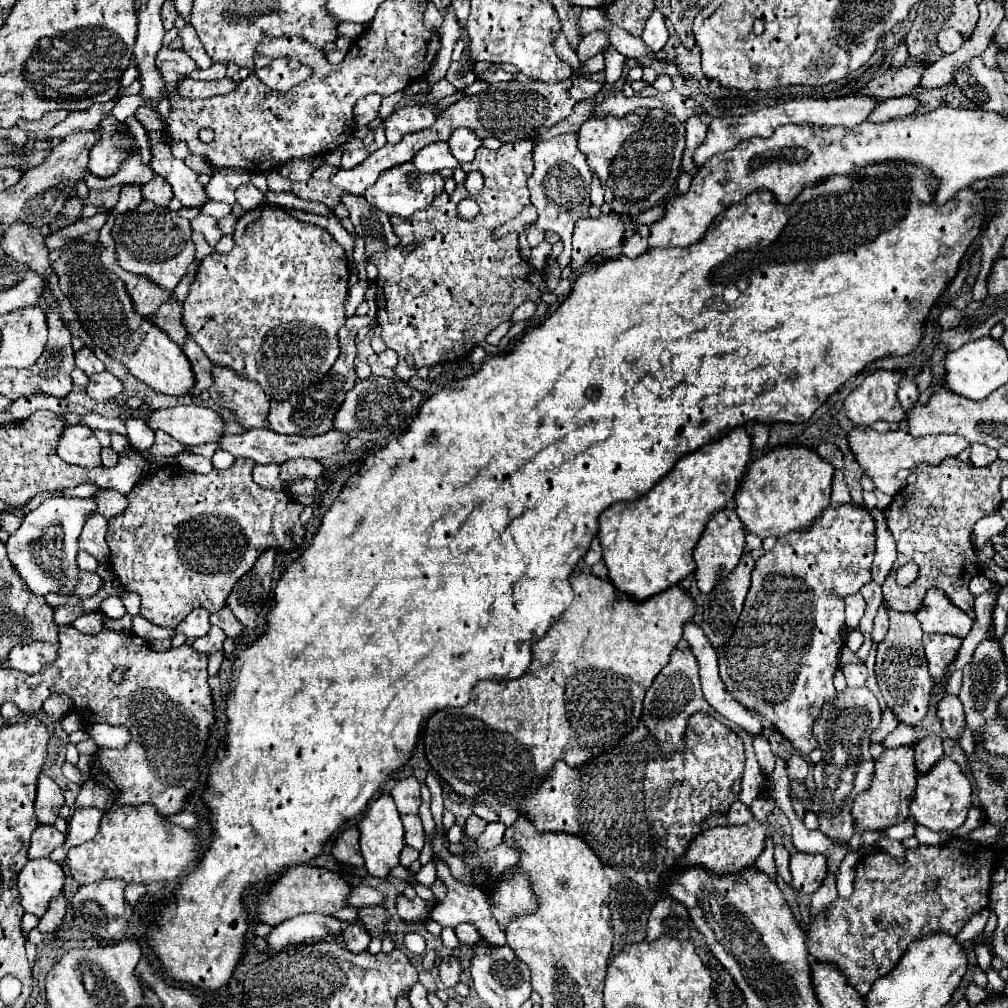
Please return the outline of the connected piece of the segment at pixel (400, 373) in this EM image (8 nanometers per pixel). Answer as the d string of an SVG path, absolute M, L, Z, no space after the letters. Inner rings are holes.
M530 140L502 144L496 152L480 146L476 158L464 164L466 172L478 170L484 176L484 188L478 194L470 194L464 184L456 184L452 194L438 194L426 210L410 218L390 216L390 224L402 246L384 250L382 254L370 254L368 262L374 262L378 268L376 320L382 326L386 346L398 354L394 368L396 380L408 382L422 366L460 362L476 346L486 348L490 356L502 354L530 322L512 324L500 346L486 344L486 336L500 322L510 320L512 312L526 300L538 304L538 318L548 310L548 304L542 302L544 290L532 286L528 280L532 268L520 256L518 236L492 238L500 224L518 216L530 204L526 182L532 174L532 148L534 144ZM464 198L474 198L480 204L480 214L474 220L460 220L456 214L456 202ZM410 242L416 242L418 248L412 254L404 254L404 246Z

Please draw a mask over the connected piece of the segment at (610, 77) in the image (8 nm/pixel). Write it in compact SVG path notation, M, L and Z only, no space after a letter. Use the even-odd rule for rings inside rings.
M610 46L605 54L605 65L608 65L606 68L606 84L614 84L620 80L622 72L624 72L624 64L626 64L626 58Z

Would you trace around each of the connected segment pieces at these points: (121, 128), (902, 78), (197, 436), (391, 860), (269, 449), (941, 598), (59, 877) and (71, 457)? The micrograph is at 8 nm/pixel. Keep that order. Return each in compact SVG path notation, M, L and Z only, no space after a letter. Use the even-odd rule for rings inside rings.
M106 116L100 122L102 138L96 142L94 148L90 148L90 160L88 170L98 178L108 178L118 172L122 160L136 152L138 146L128 132L128 126L118 122L112 116Z
M908 56L902 68L886 70L882 76L868 82L864 92L868 96L882 98L882 100L894 98L894 96L908 96L920 84L926 66L930 66L930 62L922 62Z
M176 406L154 410L146 424L156 432L164 430L184 446L216 442L222 436L224 422L218 412L202 406Z
M382 794L378 800L374 800L374 804L366 812L358 828L360 828L360 852L364 858L364 868L372 876L386 878L388 872L394 866L398 866L398 856L400 850L404 848L404 826L390 794Z
M260 428L260 430L248 430L240 436L222 436L218 440L218 446L222 450L228 450L234 458L248 458L248 460L254 460L256 464L282 464L292 458L312 458L312 460L328 458L344 450L348 446L348 440L350 440L348 434L342 434L340 430L330 430L322 436L306 438L306 436L282 436L268 428Z
M942 590L926 592L922 608L916 612L916 618L926 634L950 634L966 638L972 626L972 618L956 608Z
M28 860L28 864L18 874L18 892L22 896L22 906L26 912L42 918L48 904L62 892L64 886L62 866L48 860Z
M84 424L68 426L58 444L58 454L62 460L84 468L100 466L100 450L102 446L92 434L92 428Z

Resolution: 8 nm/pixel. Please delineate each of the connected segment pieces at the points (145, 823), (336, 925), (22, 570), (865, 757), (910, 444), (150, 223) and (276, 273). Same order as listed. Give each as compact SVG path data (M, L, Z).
M112 806L100 822L98 834L68 852L70 874L80 884L120 878L126 884L150 884L176 880L200 854L200 836L194 830L172 824L154 806Z
M302 914L294 916L270 930L266 936L268 952L284 950L286 946L296 946L296 944L306 944L306 942L318 942L328 938L332 932L338 932L342 924L324 914Z
M50 498L22 518L20 528L8 538L6 548L10 562L16 566L18 574L34 594L72 594L78 582L76 540L88 516L94 514L96 508L98 504L94 498Z
M846 688L844 692L838 692L830 702L824 702L820 716L814 724L814 738L820 744L822 750L822 760L814 766L814 782L816 782L816 792L812 798L812 812L818 816L818 830L834 840L834 842L848 842L854 834L854 818L850 816L852 802L856 796L864 790L868 790L874 774L874 758L870 754L870 734L878 728L882 718L882 710L878 706L876 696L866 688Z
M854 428L848 436L850 440L850 446L852 446L852 452L858 460L858 464L872 476L874 484L878 490L882 490L884 494L890 494L894 496L900 486L904 486L898 478L892 478L896 476L898 470L902 468L914 468L916 464L920 462L926 462L930 466L938 466L944 458L950 458L950 456L958 456L962 450L968 448L968 442L962 438L962 436L922 436L922 438L914 438L910 436L908 432L904 430L890 430L890 432L874 432L870 428L866 430L858 430Z
M144 200L134 212L118 214L112 228L118 264L132 274L148 274L158 286L168 290L176 288L176 284L196 258L196 246L190 234L192 230L188 220L180 218L178 212L156 206L150 200Z
M262 204L254 210L248 210L236 224L236 232L234 232L234 248L230 254L212 254L208 258L204 258L198 266L198 276L190 288L190 294L184 302L184 326L188 330L188 334L192 336L192 340L206 352L206 356L214 362L214 366L222 366L222 368L230 368L236 374L250 378L252 382L258 382L262 386L262 390L266 392L266 396L274 402L282 402L288 400L292 394L298 394L306 388L310 388L312 384L316 384L318 380L322 380L326 376L326 372L332 368L332 364L336 362L340 348L338 348L338 330L342 328L342 324L346 322L344 316L344 300L348 296L348 276L350 276L350 268L348 268L348 260L346 260L346 252L344 248L320 226L314 224L304 224L296 218L292 218L290 214L286 214L282 208L278 206L270 206L270 204Z

